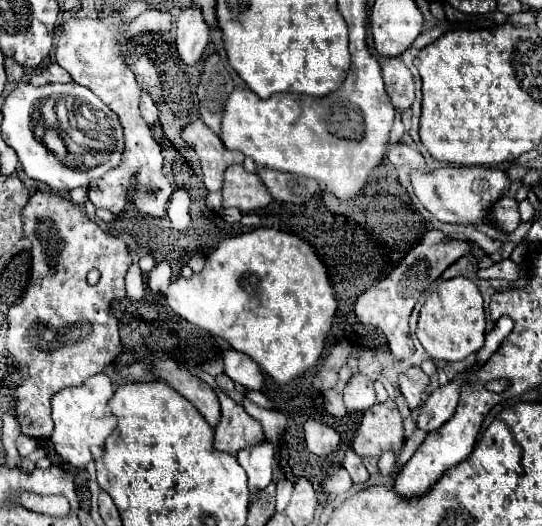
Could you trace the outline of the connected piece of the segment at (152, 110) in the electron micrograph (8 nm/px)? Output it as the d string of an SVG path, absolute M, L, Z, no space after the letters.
M147 93L141 95L141 115L147 121L147 125L157 121L157 107L155 107L155 103L151 101L151 97Z

